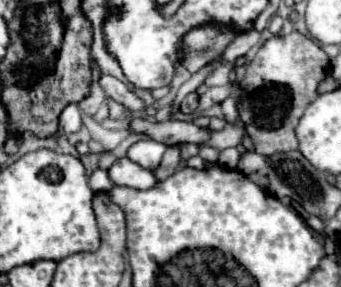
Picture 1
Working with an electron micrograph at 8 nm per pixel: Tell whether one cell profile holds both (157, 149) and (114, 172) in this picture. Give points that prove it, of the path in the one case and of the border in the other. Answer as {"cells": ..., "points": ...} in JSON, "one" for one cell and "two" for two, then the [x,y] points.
{"cells":"two","points":[[127,156],[129,159],[131,159],[131,161],[139,163],[141,167],[146,167],[147,169],[150,169],[151,171],[155,172]]}

